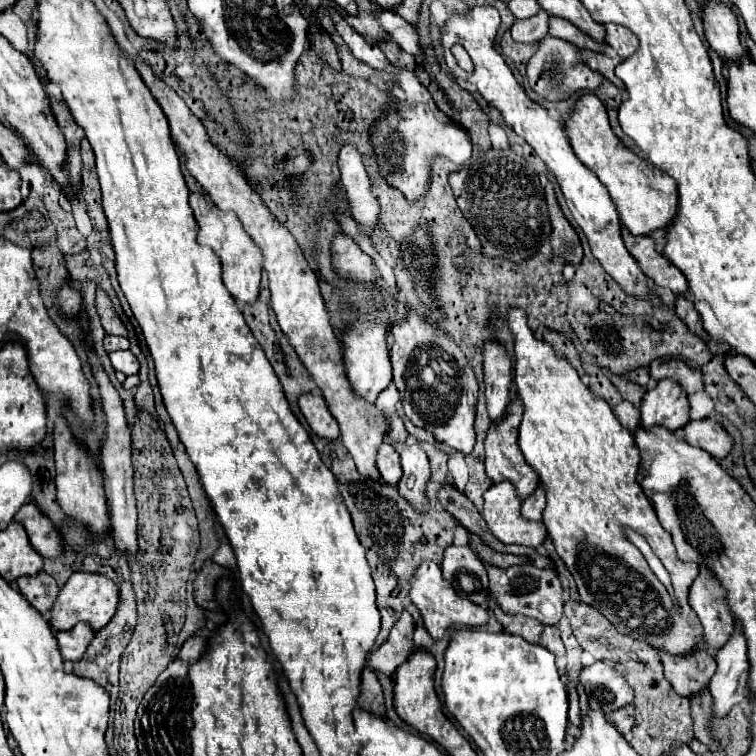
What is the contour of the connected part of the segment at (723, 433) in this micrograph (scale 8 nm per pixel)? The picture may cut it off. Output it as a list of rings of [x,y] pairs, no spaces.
[[[705,418],[705,420],[691,420],[685,426],[685,440],[691,446],[701,448],[709,452],[713,458],[721,460],[731,452],[733,438],[727,434],[727,430],[717,420],[713,418]]]

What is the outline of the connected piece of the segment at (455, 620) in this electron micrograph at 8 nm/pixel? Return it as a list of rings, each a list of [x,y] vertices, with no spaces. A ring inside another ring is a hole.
[[[423,562],[417,568],[417,572],[411,580],[411,594],[409,596],[411,596],[413,604],[419,608],[421,618],[425,622],[425,628],[431,634],[433,640],[441,640],[445,636],[445,632],[453,626],[471,626],[471,628],[475,628],[475,626],[487,624],[487,620],[489,620],[487,608],[461,598],[453,590],[453,586],[449,586],[449,582],[445,582],[445,578],[441,576],[441,568],[435,562]]]

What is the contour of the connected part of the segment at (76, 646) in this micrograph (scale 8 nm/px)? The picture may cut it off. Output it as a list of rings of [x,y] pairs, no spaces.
[[[79,622],[73,626],[73,630],[57,632],[55,636],[59,642],[59,650],[63,654],[63,660],[77,662],[83,658],[89,642],[95,638],[95,630],[91,628],[89,622]]]

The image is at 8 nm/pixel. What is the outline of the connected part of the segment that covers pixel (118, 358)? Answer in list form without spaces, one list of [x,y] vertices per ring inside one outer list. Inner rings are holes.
[[[117,350],[117,352],[111,352],[109,354],[111,358],[111,364],[115,370],[123,372],[123,374],[137,374],[139,372],[139,360],[133,356],[133,352],[129,350]]]

